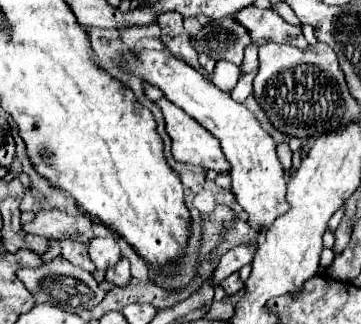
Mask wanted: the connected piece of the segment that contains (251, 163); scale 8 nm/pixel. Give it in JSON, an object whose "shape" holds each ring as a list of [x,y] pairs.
{"shape":[[[140,50],[140,52],[126,52],[120,54],[116,60],[118,68],[142,78],[146,84],[156,86],[164,92],[164,96],[180,106],[188,116],[192,116],[200,126],[204,126],[214,138],[218,138],[226,160],[230,162],[230,178],[232,178],[232,192],[238,204],[248,214],[248,224],[256,230],[272,226],[272,222],[288,210],[286,202],[286,174],[282,164],[276,156],[276,144],[270,134],[262,130],[258,120],[252,112],[246,110],[244,104],[234,102],[228,94],[212,86],[208,78],[204,78],[198,70],[174,58],[168,52],[160,50]]]}

